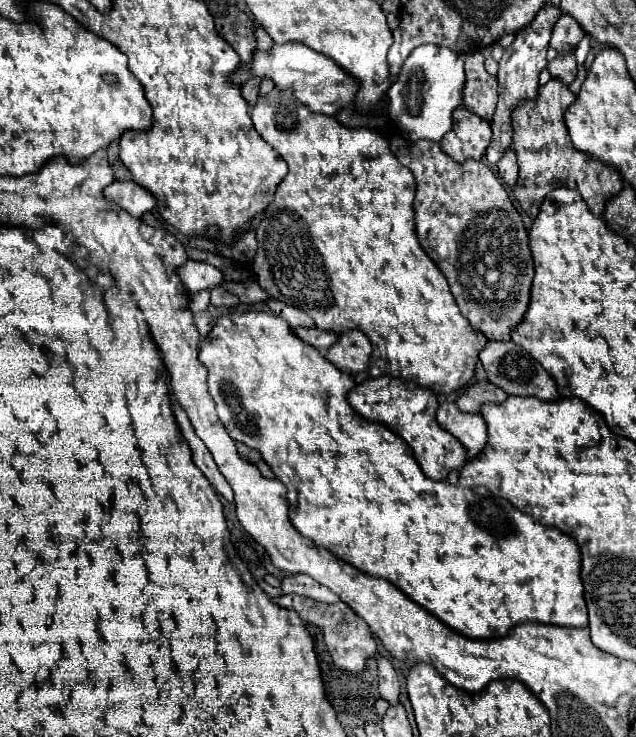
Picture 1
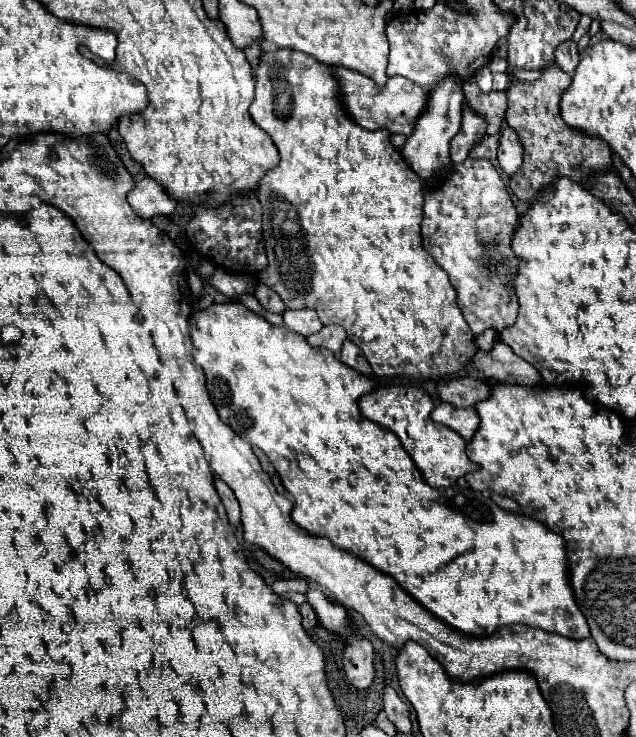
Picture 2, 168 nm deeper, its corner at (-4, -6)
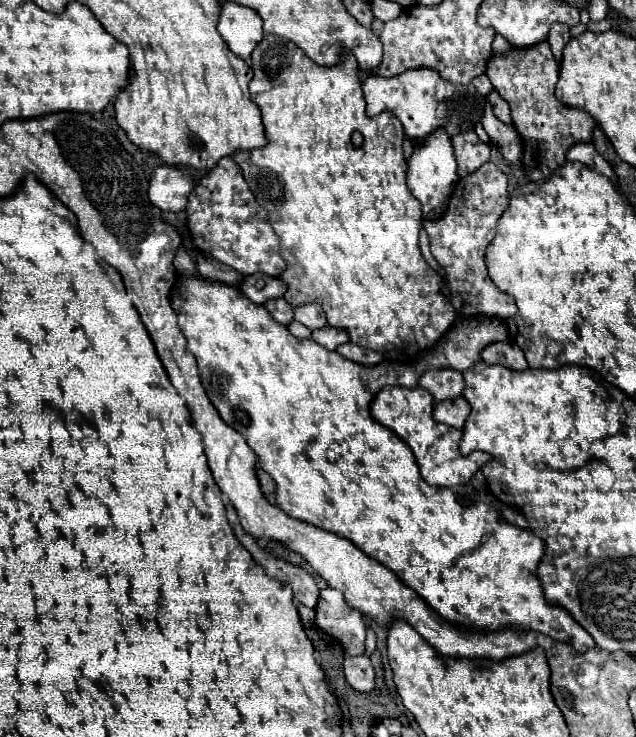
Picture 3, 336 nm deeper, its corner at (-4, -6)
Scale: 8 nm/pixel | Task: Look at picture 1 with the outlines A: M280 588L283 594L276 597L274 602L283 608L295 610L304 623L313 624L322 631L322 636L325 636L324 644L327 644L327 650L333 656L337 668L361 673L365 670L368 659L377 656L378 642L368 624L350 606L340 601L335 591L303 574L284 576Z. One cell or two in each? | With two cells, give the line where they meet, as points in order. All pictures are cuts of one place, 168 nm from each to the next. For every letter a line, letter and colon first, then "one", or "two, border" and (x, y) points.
A: two, border (283, 594), (299, 593), (327, 603), (339, 601)

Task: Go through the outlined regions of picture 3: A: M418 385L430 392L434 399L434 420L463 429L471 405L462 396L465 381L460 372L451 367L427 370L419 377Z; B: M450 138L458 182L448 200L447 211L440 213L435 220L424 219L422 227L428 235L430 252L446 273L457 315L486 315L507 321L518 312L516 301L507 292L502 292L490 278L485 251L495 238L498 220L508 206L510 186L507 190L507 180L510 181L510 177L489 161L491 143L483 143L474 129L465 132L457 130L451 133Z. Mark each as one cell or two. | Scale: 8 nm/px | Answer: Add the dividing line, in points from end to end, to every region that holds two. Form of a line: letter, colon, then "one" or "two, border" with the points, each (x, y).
A: two, border (461, 396), (447, 399), (434, 401)
B: two, border (489, 161), (483, 163), (475, 171), (458, 179)

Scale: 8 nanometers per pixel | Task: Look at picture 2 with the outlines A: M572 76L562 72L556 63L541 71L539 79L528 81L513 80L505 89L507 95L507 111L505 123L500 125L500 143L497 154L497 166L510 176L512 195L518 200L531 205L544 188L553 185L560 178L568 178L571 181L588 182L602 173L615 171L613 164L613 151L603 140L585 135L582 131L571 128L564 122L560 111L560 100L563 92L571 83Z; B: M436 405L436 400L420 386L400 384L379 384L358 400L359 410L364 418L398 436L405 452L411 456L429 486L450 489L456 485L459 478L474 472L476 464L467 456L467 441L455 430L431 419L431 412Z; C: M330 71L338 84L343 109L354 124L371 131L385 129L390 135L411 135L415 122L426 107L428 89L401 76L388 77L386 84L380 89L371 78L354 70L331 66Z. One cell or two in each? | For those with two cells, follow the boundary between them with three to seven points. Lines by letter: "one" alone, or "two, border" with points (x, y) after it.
A: two, border (505, 123), (518, 137), (523, 151), (520, 167), (510, 176)
B: one
C: one

